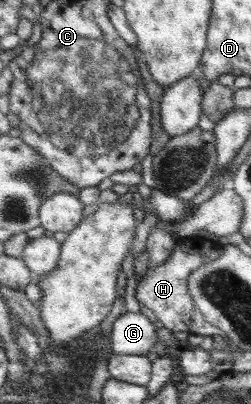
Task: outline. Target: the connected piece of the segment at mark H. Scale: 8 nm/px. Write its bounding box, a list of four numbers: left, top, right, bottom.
[135,236,224,337]

